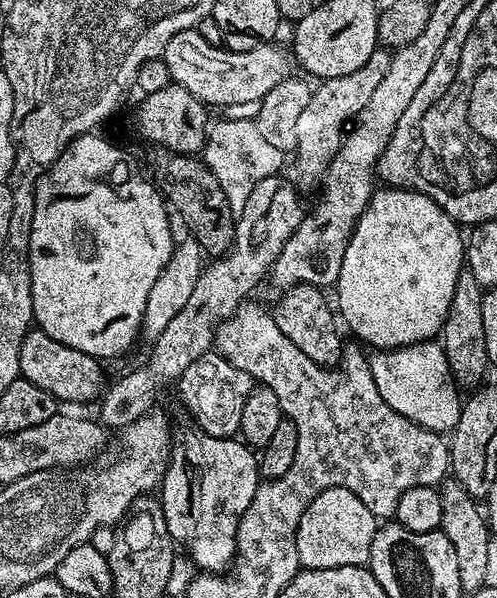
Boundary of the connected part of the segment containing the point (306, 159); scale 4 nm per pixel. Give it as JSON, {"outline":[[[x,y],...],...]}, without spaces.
{"outline":[[[380,46],[374,50],[364,67],[349,73],[348,76],[323,79],[318,84],[319,87],[316,86],[311,91],[308,108],[304,108],[304,112],[300,112],[300,120],[296,120],[298,149],[292,155],[292,178],[303,191],[317,191],[323,185],[336,152],[340,152],[340,144],[348,129],[348,123],[357,118],[360,108],[368,104],[373,91],[384,80],[384,75],[388,72],[390,55],[385,47]]]}

